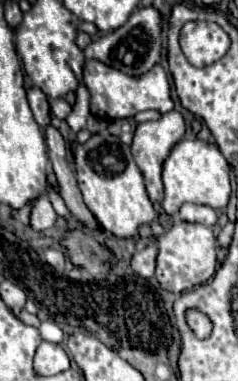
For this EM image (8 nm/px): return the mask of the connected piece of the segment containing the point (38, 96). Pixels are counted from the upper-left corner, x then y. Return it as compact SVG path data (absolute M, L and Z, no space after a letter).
M33 86L33 88L27 90L27 100L29 100L29 106L31 106L33 114L35 114L35 120L39 122L41 128L45 128L49 124L49 114L47 114L49 112L49 102L47 102L47 96L37 86Z

